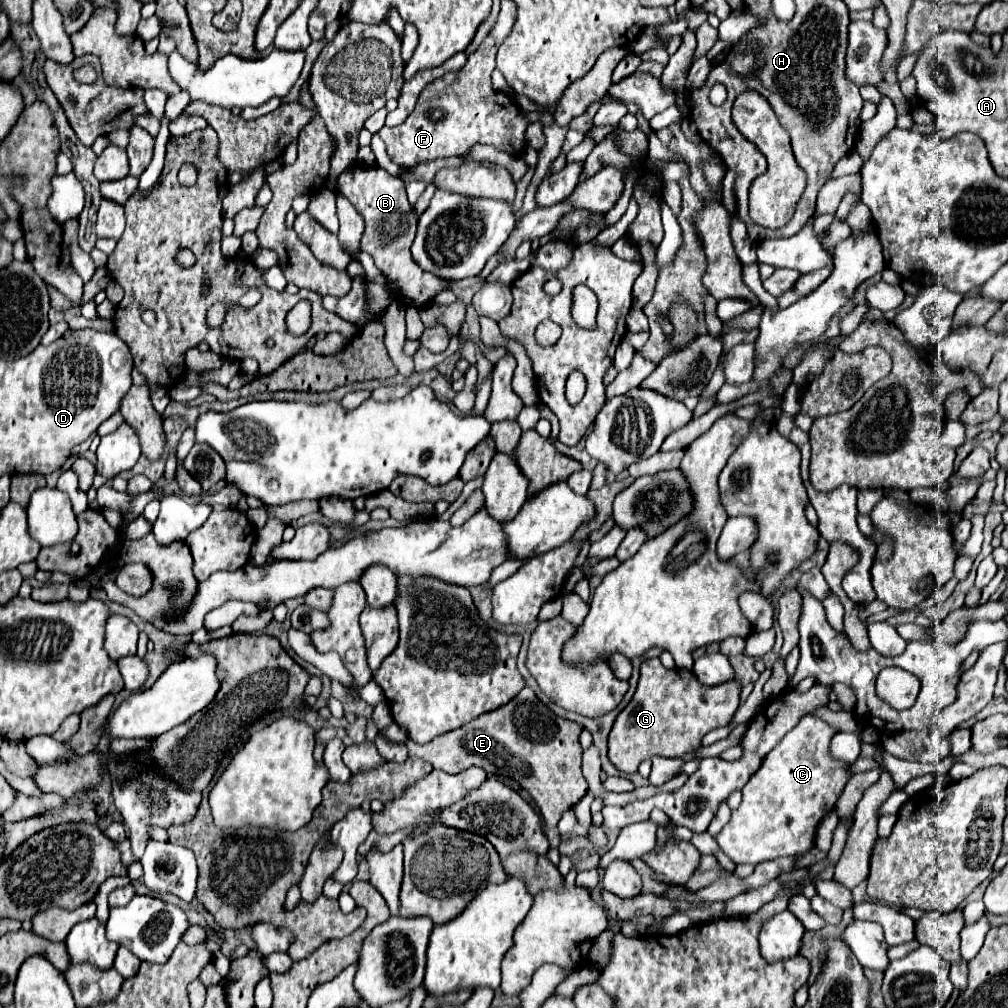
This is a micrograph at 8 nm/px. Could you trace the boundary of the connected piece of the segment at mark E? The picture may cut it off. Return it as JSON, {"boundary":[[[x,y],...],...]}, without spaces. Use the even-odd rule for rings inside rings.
{"boundary":[[[526,686],[506,706],[478,716],[460,730],[442,734],[428,744],[408,742],[406,746],[410,750],[410,758],[422,758],[424,762],[430,762],[434,768],[448,774],[462,772],[470,766],[480,766],[488,774],[512,776],[536,800],[540,814],[546,820],[546,826],[554,828],[562,818],[564,810],[576,806],[576,802],[588,790],[588,782],[580,770],[580,732],[580,724],[558,718],[546,704],[536,698],[534,690]],[[514,758],[518,758],[518,770]]]}

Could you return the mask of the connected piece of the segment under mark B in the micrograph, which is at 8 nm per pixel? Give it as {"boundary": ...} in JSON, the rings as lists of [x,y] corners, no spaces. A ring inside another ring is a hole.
{"boundary":[[[352,166],[338,178],[338,192],[344,194],[352,206],[358,210],[358,214],[364,218],[364,234],[360,240],[360,250],[368,252],[374,258],[376,268],[398,286],[398,296],[402,298],[402,304],[408,308],[420,308],[432,302],[442,290],[448,290],[448,282],[424,272],[412,258],[410,246],[416,236],[418,216],[414,208],[410,206],[404,190],[404,182],[400,178],[390,176],[386,170],[372,166]]]}

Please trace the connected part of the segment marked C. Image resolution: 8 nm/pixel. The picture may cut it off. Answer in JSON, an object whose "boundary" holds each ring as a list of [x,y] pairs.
{"boundary":[[[804,716],[794,730],[790,730],[776,748],[764,758],[760,770],[748,780],[742,788],[742,804],[736,812],[732,812],[732,820],[718,834],[716,842],[720,850],[734,864],[760,864],[764,860],[774,860],[782,856],[804,856],[812,850],[816,840],[816,828],[822,818],[834,810],[836,798],[840,798],[840,790],[844,790],[848,782],[848,762],[840,762],[830,754],[830,740],[836,730],[816,716]]]}

